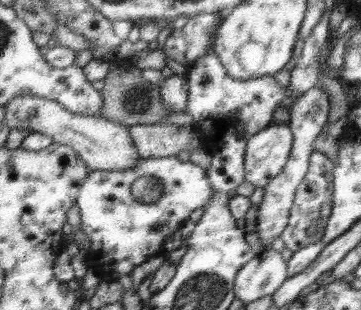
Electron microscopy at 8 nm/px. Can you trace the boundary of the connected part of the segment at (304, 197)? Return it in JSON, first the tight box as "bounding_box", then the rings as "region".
{"bounding_box":[279,150,334,252],"region":[[[314,150],[310,154],[308,171],[304,179],[302,179],[302,183],[299,183],[296,188],[287,226],[279,235],[285,243],[285,247],[293,252],[307,245],[316,244],[318,240],[321,240],[322,234],[325,232],[331,214],[334,166],[333,161],[323,153]]]}

